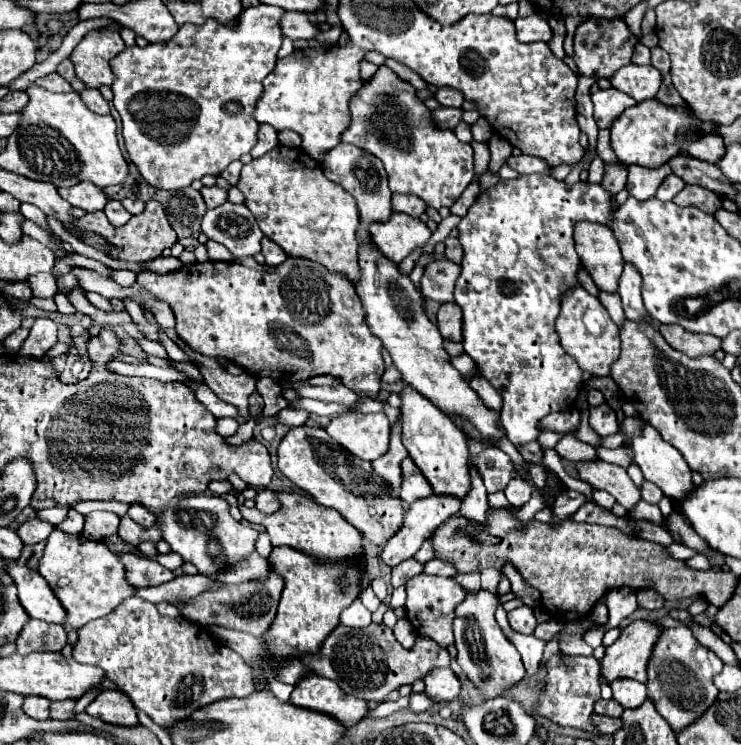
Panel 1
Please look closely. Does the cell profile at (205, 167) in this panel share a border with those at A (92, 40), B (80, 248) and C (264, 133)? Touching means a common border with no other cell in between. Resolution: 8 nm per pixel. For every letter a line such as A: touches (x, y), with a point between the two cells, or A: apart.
A: touches (111, 66)
B: apart
C: touches (257, 138)

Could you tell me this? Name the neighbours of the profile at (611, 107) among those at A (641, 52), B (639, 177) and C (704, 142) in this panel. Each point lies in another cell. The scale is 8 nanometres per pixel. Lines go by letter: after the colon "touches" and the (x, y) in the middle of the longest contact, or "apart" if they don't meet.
A: apart
B: apart
C: touches (622, 114)

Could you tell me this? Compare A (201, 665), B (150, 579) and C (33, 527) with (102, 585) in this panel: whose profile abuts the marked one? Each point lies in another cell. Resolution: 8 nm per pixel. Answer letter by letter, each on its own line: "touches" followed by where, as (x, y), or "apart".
A: touches (106, 614)
B: touches (124, 571)
C: touches (49, 534)

